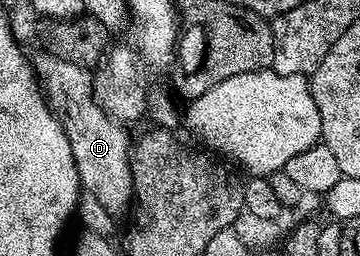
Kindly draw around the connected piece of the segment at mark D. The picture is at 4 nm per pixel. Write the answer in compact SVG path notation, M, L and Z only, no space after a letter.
M39 51L33 57L33 68L47 106L53 110L69 139L82 188L92 193L101 202L101 207L113 215L120 215L127 208L130 210L136 191L127 133L123 130L126 128L95 100L92 74L84 66L69 63L46 51Z

